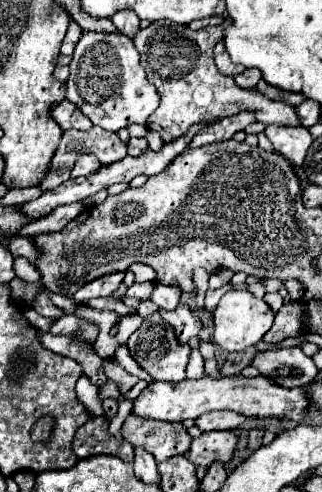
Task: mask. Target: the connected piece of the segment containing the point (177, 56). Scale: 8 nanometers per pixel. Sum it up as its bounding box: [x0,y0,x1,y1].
[134,21,298,143]

